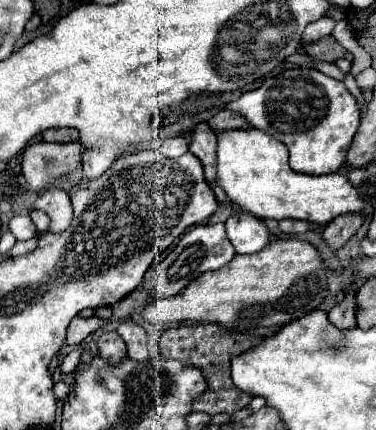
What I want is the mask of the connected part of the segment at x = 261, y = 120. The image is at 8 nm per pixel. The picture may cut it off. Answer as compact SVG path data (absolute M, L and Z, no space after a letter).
M294 68L280 76L266 78L260 88L242 94L222 108L234 110L246 118L252 128L284 142L290 150L290 168L294 172L316 176L336 172L344 164L346 152L360 126L360 106L344 82L314 68Z

